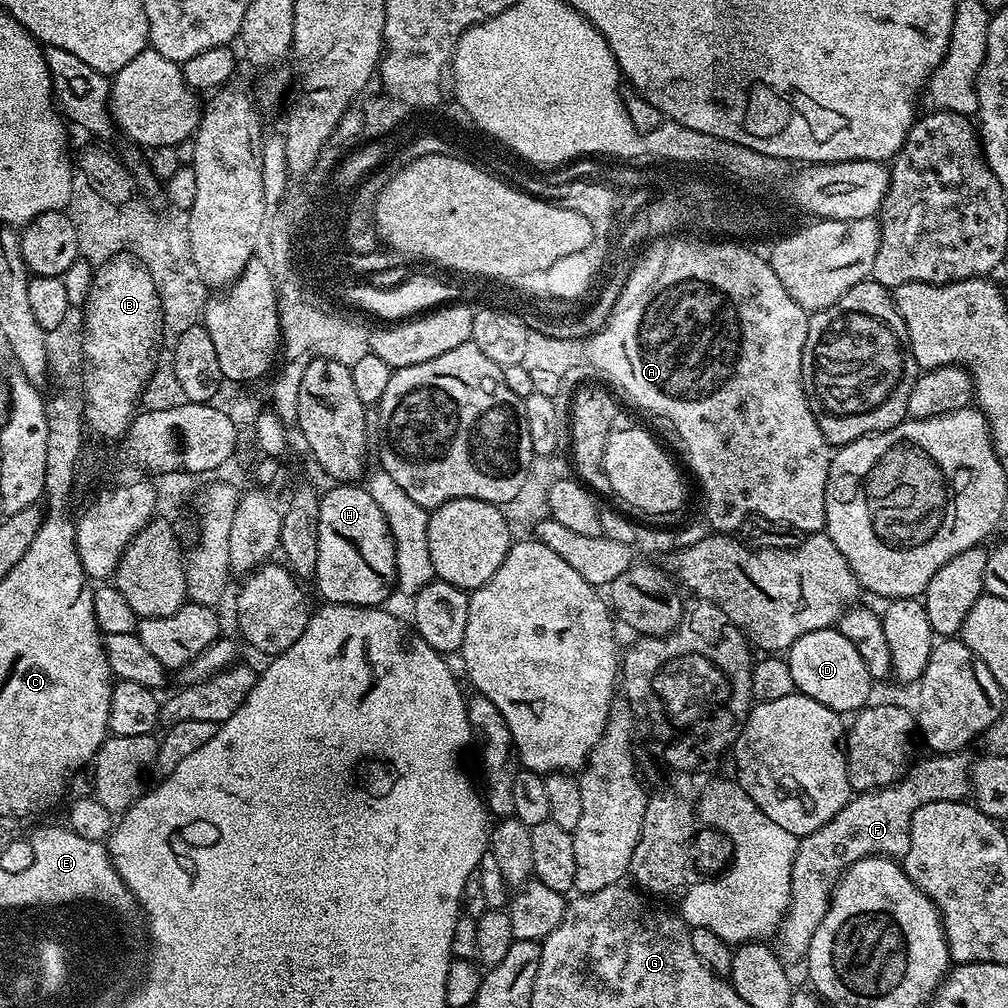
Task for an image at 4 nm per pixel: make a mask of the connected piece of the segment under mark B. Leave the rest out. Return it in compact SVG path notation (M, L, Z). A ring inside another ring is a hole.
M121 250L95 269L82 315L82 345L93 362L88 383L94 407L92 421L100 432L124 435L134 419L148 379L157 371L156 347L159 349L162 344L163 314L158 290L152 272L139 255Z

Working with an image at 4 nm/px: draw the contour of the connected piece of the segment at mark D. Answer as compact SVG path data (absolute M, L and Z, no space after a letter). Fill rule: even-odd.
M835 627L802 634L802 638L787 648L786 659L799 695L814 698L814 702L822 702L822 706L841 714L859 713L869 703L868 695L872 692L874 679L862 662L862 654L854 650L854 642Z

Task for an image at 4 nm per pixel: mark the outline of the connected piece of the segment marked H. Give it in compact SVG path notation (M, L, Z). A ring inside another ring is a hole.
M340 482L320 496L318 510L318 558L316 588L329 604L355 604L358 608L380 606L396 582L396 547L378 502L367 487Z

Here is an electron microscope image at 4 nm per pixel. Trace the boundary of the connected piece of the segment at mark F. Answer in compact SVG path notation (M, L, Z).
M963 751L946 752L943 754L929 755L929 760L913 763L909 773L896 784L885 788L875 788L873 792L862 792L853 795L848 805L830 822L826 822L818 830L814 830L808 836L799 837L796 853L794 854L794 866L792 867L792 881L790 882L790 898L788 915L785 916L778 932L780 938L779 947L789 952L792 956L807 957L808 947L814 938L814 930L818 922L826 914L828 904L832 900L832 893L836 885L840 883L844 873L850 866L854 866L859 860L865 860L867 856L886 856L889 858L903 858L910 850L910 822L914 814L922 806L939 800L963 801L970 792L970 760L964 757Z

